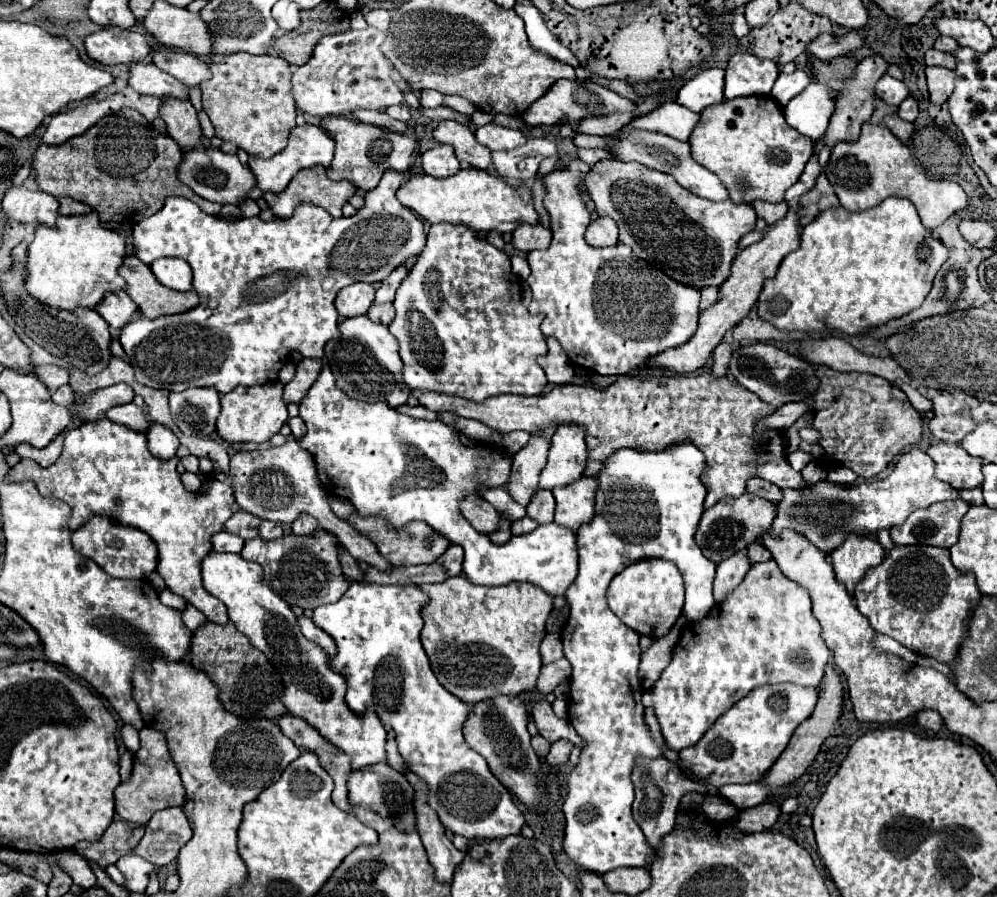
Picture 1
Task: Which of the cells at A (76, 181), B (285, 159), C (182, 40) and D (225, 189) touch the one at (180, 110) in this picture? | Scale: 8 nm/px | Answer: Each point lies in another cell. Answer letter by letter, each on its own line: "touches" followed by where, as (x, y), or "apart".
A: touches (175, 142)
B: apart
C: apart
D: touches (192, 148)

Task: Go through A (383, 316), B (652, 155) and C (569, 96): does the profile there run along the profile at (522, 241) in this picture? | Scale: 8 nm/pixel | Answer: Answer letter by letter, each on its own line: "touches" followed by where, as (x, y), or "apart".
A: apart
B: apart
C: apart

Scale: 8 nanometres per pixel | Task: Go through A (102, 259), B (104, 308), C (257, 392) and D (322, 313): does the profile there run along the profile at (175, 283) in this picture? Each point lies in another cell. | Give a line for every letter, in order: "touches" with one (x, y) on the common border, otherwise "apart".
A: apart
B: apart
C: apart
D: touches (180, 258)

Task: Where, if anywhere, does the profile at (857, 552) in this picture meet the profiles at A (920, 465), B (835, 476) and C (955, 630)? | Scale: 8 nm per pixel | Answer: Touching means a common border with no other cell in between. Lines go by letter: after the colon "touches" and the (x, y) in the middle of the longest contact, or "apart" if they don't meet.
A: touches (849, 535)
B: apart
C: touches (866, 570)

